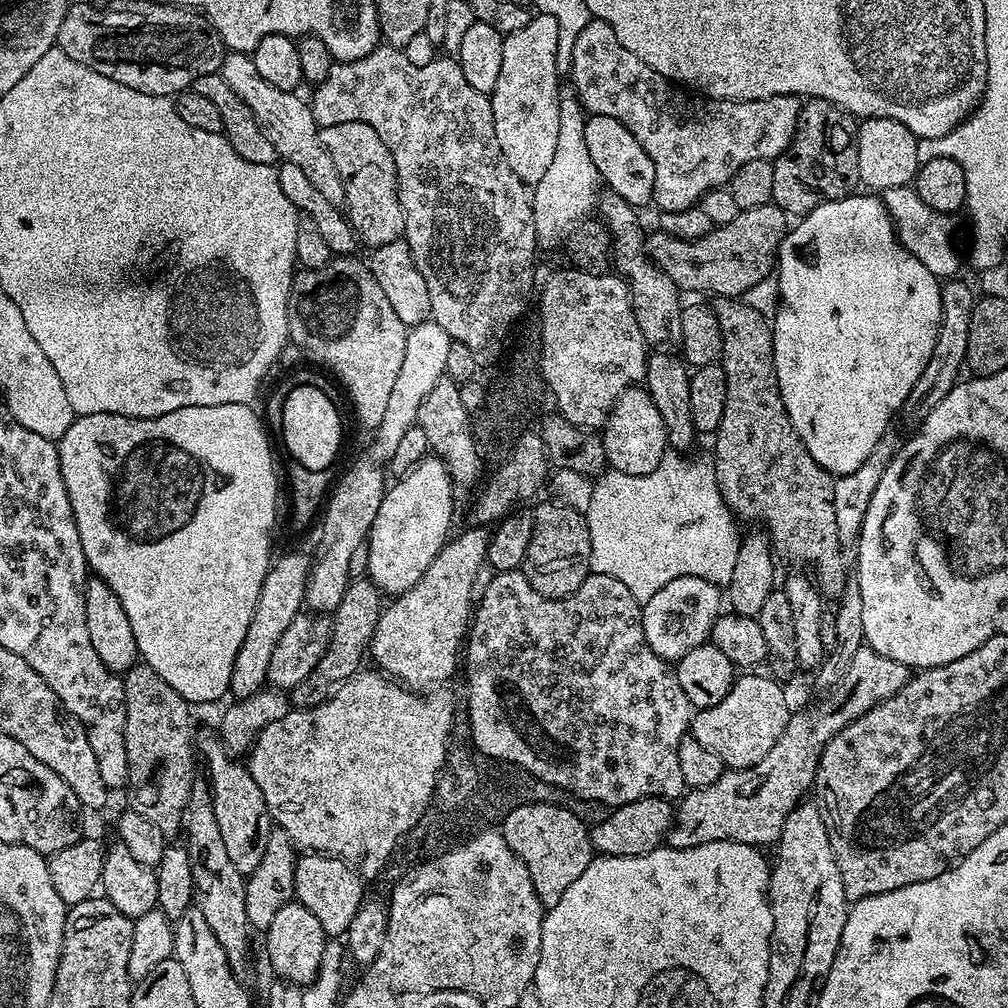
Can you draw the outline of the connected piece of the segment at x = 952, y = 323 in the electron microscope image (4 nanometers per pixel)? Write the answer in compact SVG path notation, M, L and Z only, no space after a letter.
M948 278L941 283L940 286L940 293L942 294L942 322L940 323L940 329L938 330L938 334L936 335L936 341L934 342L934 351L930 354L930 362L926 362L926 370L922 370L922 374L918 378L918 382L914 382L914 390L910 390L910 394L906 398L906 402L904 403L902 409L902 416L905 416L906 419L912 423L912 426L919 426L920 423L924 420L924 417L930 414L930 410L934 410L934 406L938 406L938 402L942 402L942 398L946 398L946 394L950 394L950 390L958 383L961 379L962 369L965 367L966 364L966 341L970 338L970 314L974 314L974 306L976 305L976 301L978 299L977 293L974 291L972 293L972 288L970 285L967 284L966 281L960 280L961 278Z

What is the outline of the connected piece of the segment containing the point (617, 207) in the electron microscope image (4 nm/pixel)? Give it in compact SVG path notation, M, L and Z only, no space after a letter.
M605 191L598 200L599 219L612 235L612 264L615 271L628 281L628 290L632 294L632 309L638 318L645 341L649 345L679 345L682 338L680 310L682 293L661 268L652 261L646 251L646 231L640 225L637 209L613 192Z

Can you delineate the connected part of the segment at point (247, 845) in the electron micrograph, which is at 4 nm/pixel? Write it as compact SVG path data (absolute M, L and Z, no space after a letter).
M219 735L204 736L201 740L199 737L198 756L204 759L208 767L206 779L212 789L214 818L218 818L218 831L222 834L230 862L237 868L238 874L248 877L258 870L266 854L266 841L274 827L266 798L262 798L262 790L258 790L258 782L254 782L247 767L236 761L239 759L224 747Z

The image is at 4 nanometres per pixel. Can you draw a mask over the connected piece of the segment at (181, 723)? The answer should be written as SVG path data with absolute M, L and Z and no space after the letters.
M138 662L129 672L123 673L124 697L126 698L126 762L128 763L128 782L126 793L132 799L131 811L150 818L166 838L181 835L182 825L186 820L186 809L194 773L192 773L192 756L194 760L194 736L192 740L192 716L188 701L158 674L149 664Z

